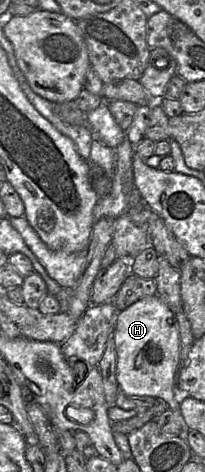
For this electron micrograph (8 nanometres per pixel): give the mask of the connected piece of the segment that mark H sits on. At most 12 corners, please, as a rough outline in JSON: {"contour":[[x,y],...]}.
{"contour":[[157,294],[119,311],[119,390],[171,405],[175,313]]}

